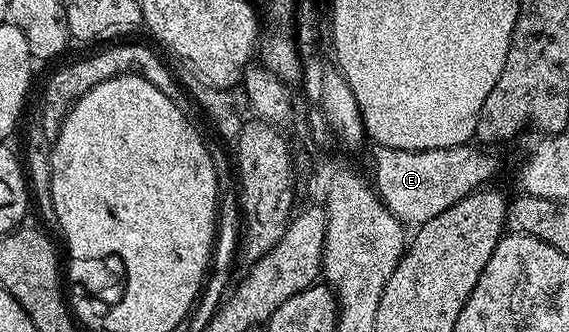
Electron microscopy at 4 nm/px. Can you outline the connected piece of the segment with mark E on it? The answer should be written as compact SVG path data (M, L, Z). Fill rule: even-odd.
M474 145L449 147L448 149L428 149L427 151L397 151L391 147L375 146L370 155L370 171L374 174L372 186L384 201L386 208L395 215L403 225L421 225L440 217L444 209L452 209L456 201L468 197L491 182L490 178L498 171L498 163L490 155L477 151Z

